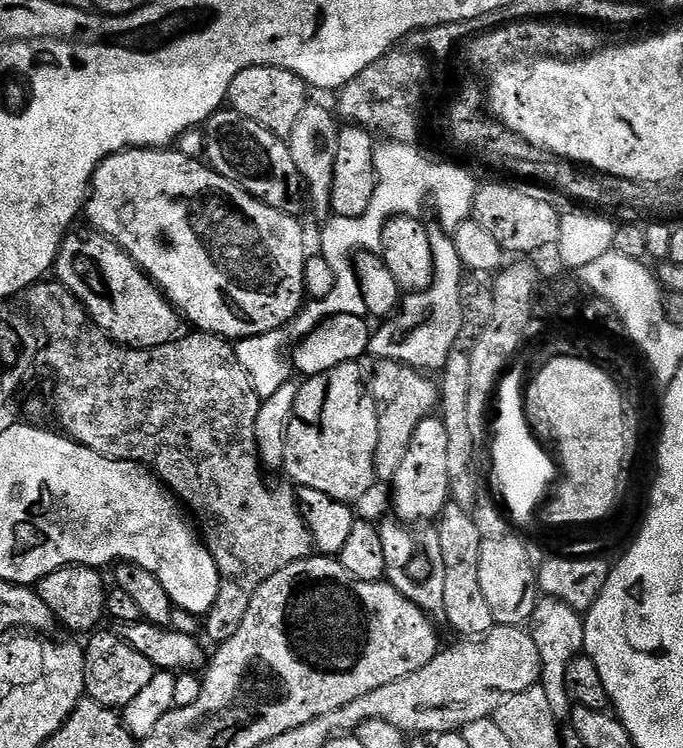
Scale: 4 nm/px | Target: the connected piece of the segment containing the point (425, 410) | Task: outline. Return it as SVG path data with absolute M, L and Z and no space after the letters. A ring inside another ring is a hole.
M371 354L363 357L362 371L378 410L378 450L374 454L376 479L390 482L394 474L398 474L402 458L406 458L406 450L410 446L410 438L414 438L414 430L418 430L418 422L437 411L440 389L437 381L419 368L411 368L393 360L378 360Z

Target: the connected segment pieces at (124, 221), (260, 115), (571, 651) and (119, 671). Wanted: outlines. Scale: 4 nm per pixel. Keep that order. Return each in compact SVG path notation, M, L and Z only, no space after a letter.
M125 148L123 152L115 152L107 156L92 175L92 183L86 201L86 220L91 227L103 236L108 236L155 282L168 301L175 306L185 321L193 325L193 329L210 332L213 336L222 336L229 342L244 340L248 336L261 336L291 324L300 309L306 303L304 291L304 228L296 216L287 216L284 212L266 206L258 198L246 194L231 178L222 178L207 163L186 158L186 154L168 148Z
M250 66L242 70L242 74L234 78L234 82L230 82L227 103L231 111L250 118L250 122L258 122L258 126L266 126L270 134L287 142L290 130L294 130L302 110L310 103L308 92L310 93L309 85L290 70L274 66Z
M541 597L530 621L530 631L540 655L540 687L546 691L550 710L557 723L567 723L572 716L573 702L566 690L566 666L579 655L585 644L585 626L581 613L552 597Z
M104 631L91 633L87 637L88 644L83 645L84 690L87 699L107 708L123 710L130 702L134 702L134 698L138 698L138 694L142 694L145 686L150 686L157 669L115 631Z

